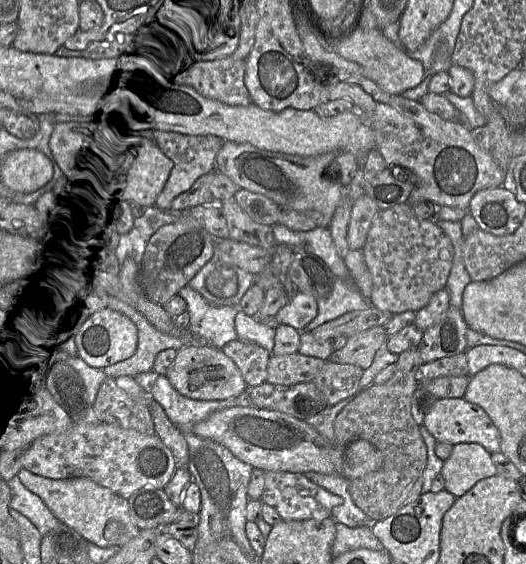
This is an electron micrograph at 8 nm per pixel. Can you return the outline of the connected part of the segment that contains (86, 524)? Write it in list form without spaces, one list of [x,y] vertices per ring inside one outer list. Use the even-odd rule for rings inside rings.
[[[20,469],[17,477],[26,489],[42,499],[61,523],[79,533],[89,543],[101,548],[121,547],[140,532],[130,516],[127,499],[112,492],[109,488],[98,485],[89,478],[56,480],[33,474],[25,469]],[[110,519],[118,520],[123,527],[122,534],[116,539],[104,537],[104,527]]]

